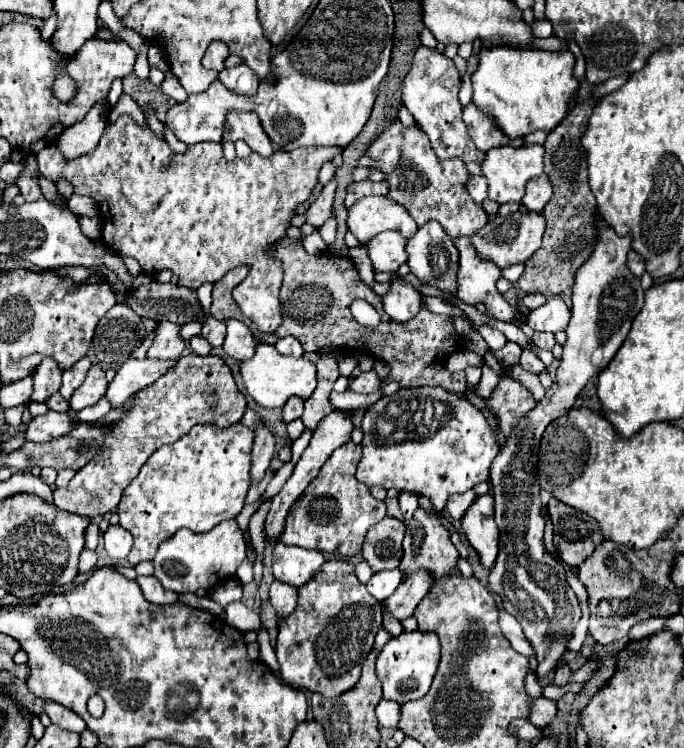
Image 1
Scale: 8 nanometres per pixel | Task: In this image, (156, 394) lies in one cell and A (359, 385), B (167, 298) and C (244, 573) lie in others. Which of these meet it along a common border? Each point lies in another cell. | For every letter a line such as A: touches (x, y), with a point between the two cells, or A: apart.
A: apart
B: apart
C: apart

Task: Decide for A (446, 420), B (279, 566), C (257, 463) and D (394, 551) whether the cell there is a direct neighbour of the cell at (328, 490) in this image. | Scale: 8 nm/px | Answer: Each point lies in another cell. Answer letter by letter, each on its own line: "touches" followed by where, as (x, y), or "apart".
A: touches (356, 468)
B: touches (299, 546)
C: apart
D: touches (368, 530)

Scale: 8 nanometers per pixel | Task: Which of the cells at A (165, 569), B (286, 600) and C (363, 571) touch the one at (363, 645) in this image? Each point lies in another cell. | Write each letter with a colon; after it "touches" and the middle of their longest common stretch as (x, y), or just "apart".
A: apart
B: touches (294, 608)
C: touches (356, 575)

